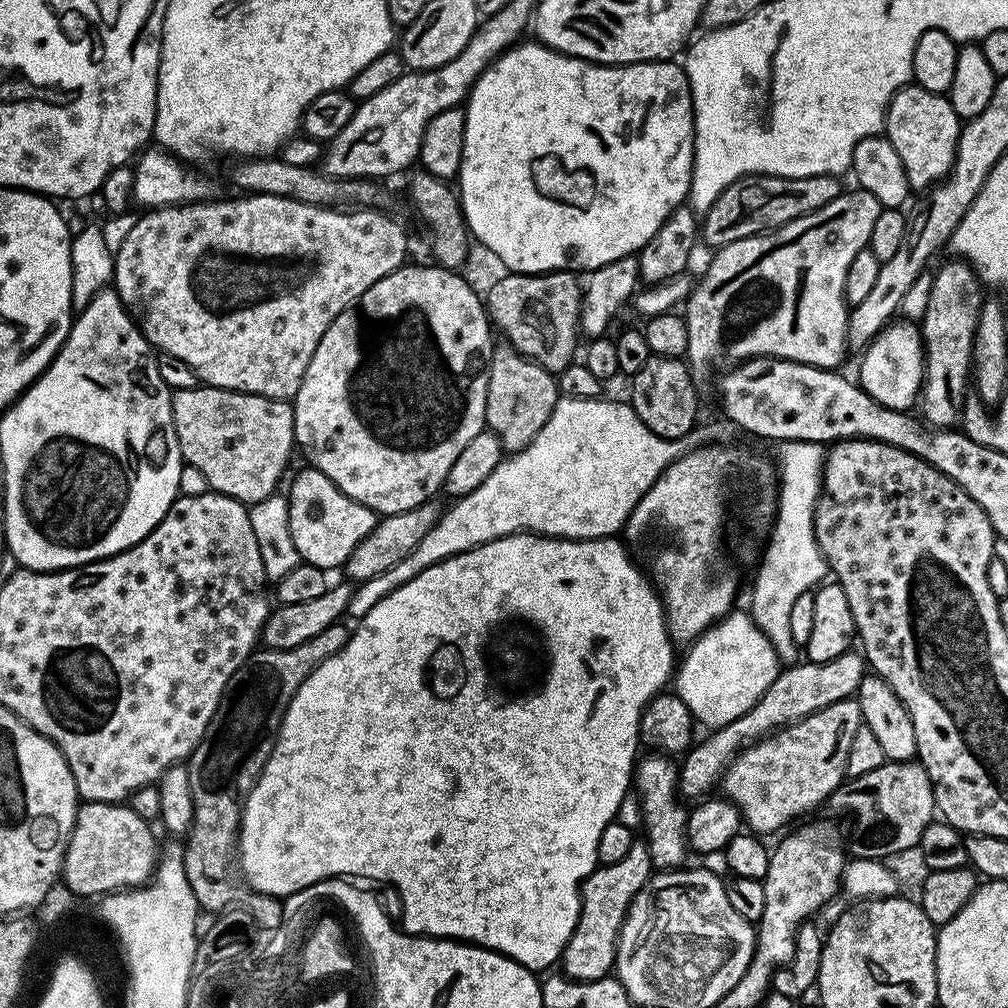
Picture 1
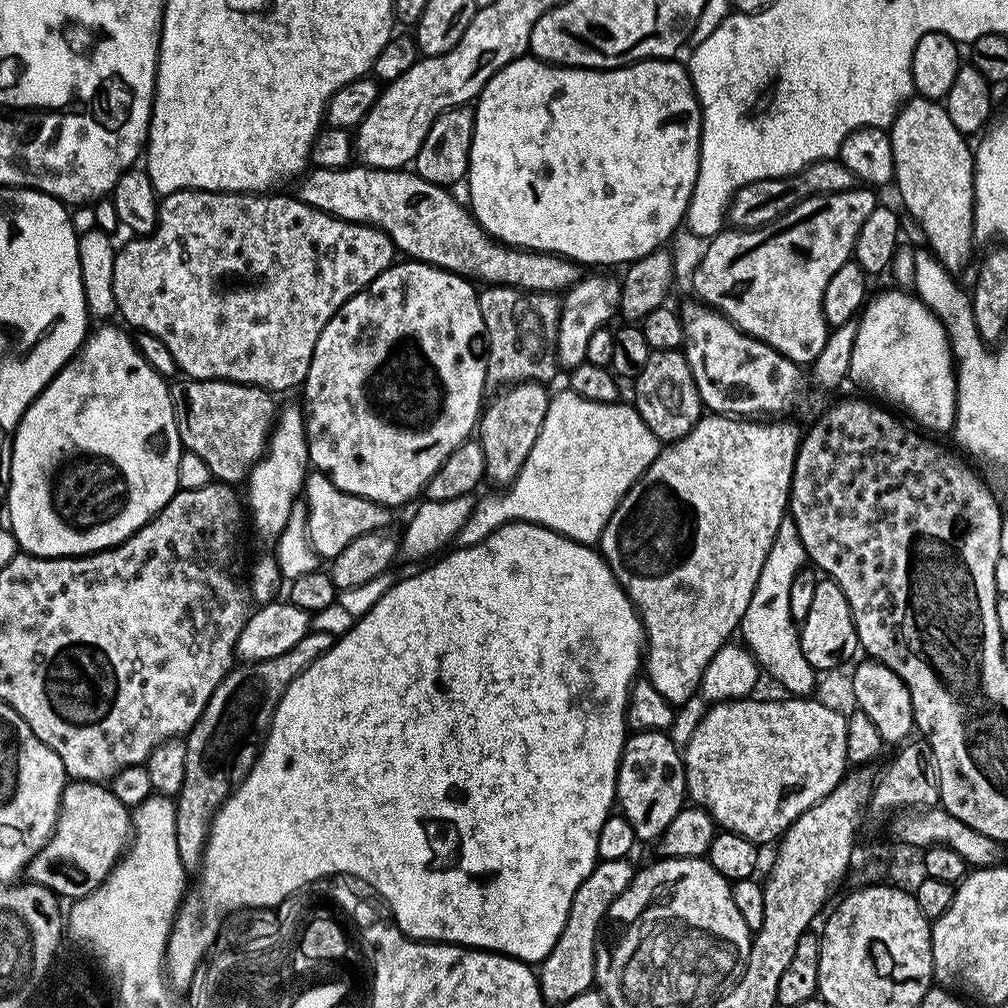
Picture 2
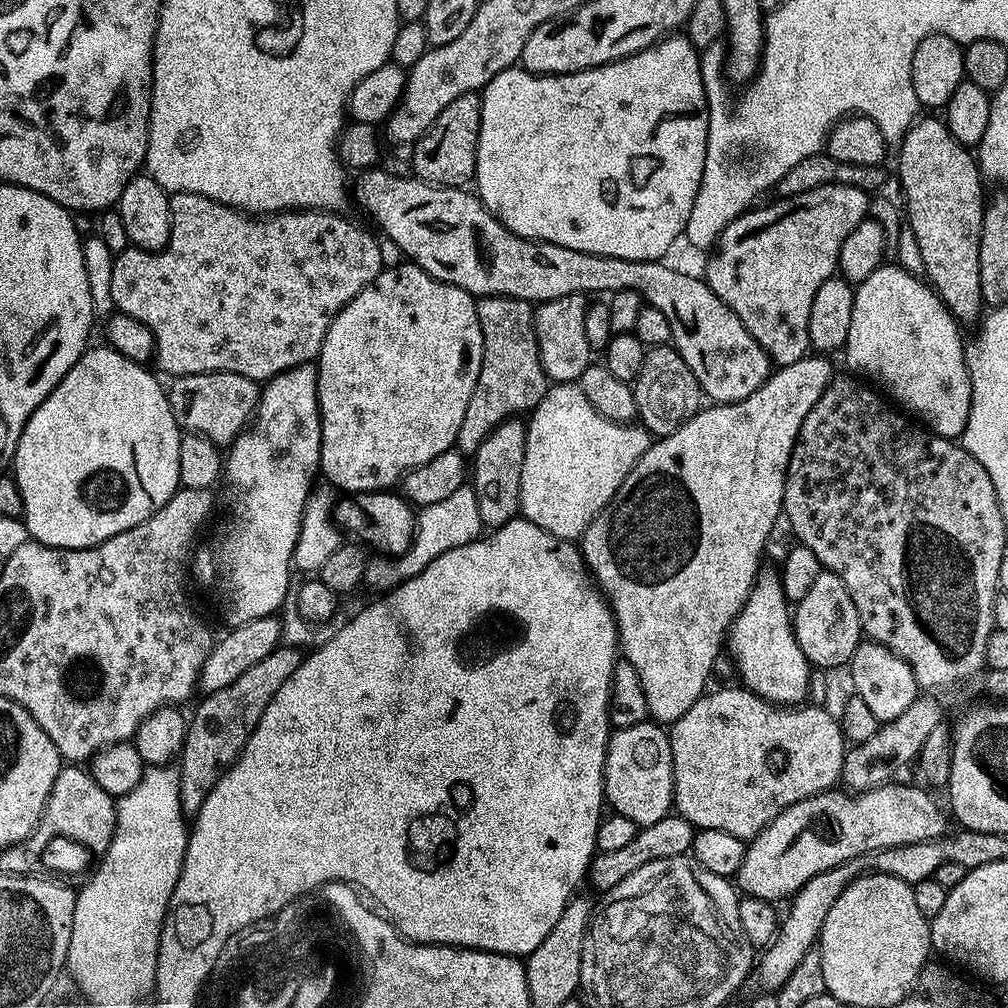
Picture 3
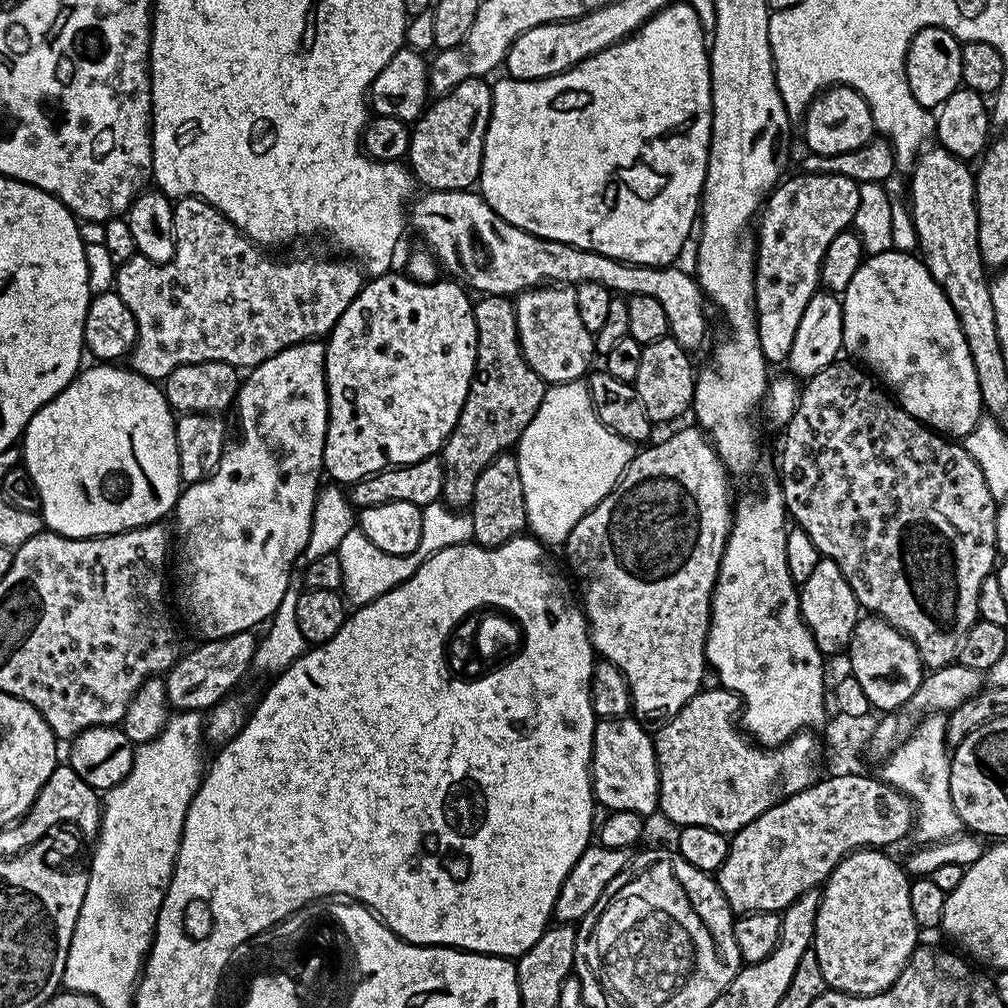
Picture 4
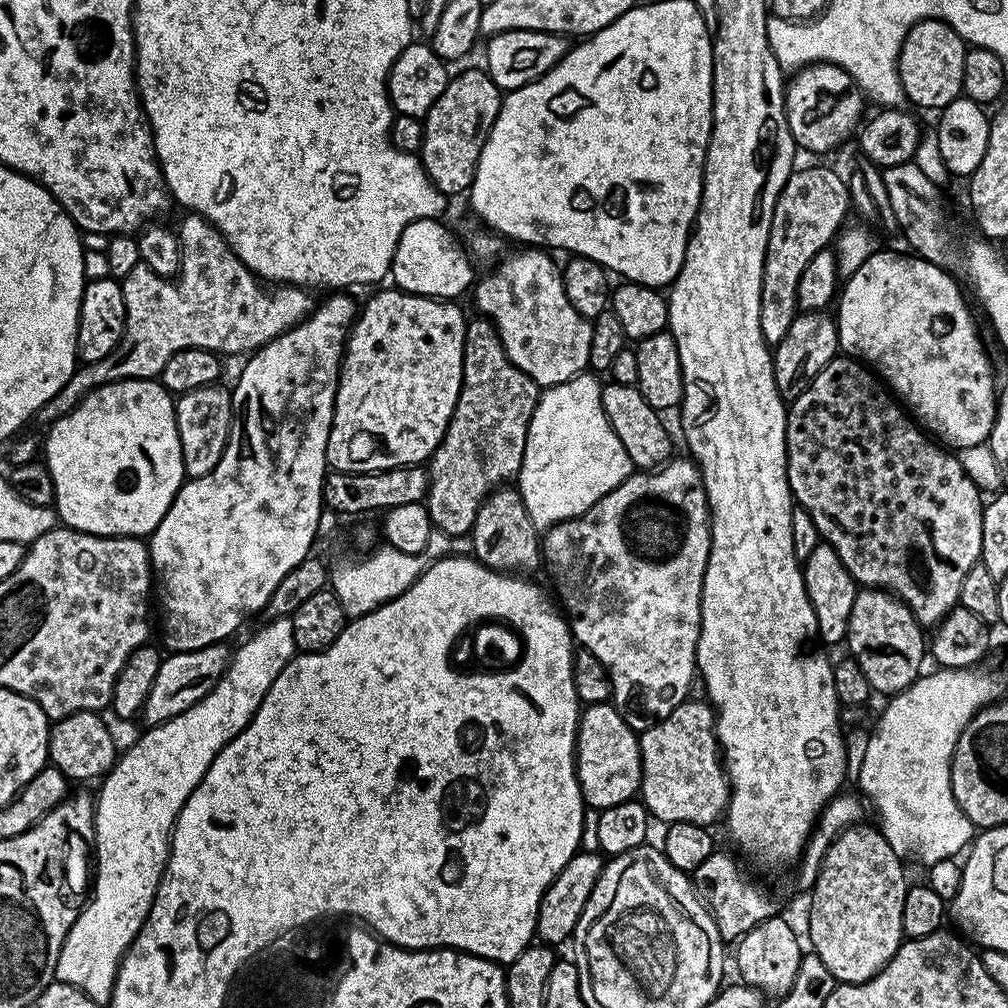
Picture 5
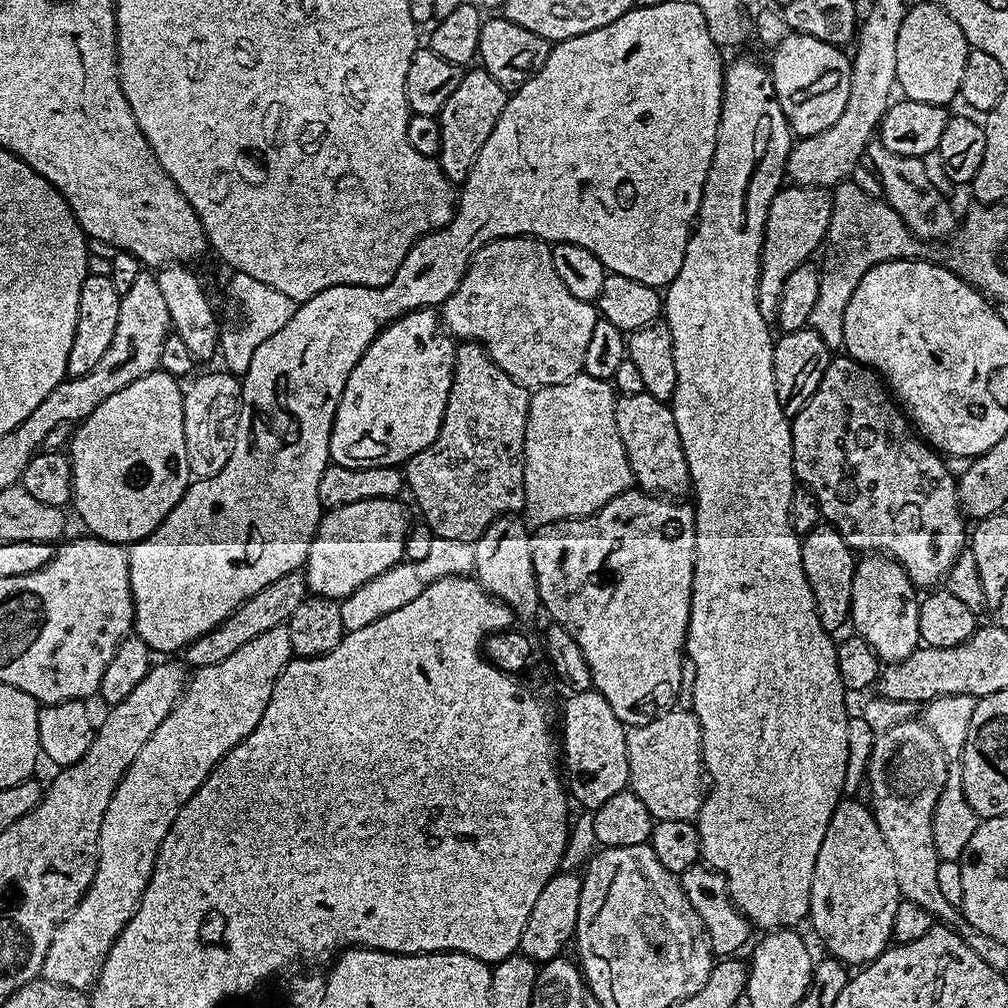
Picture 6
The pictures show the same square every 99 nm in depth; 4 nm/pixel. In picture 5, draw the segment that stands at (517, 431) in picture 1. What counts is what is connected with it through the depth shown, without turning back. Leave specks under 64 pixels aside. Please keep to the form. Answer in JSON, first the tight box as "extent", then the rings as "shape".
{"extent":[470,486,542,574],"shape":[[[505,486],[492,493],[485,500],[482,507],[478,510],[478,518],[474,518],[474,526],[470,533],[472,540],[471,555],[480,563],[488,568],[493,568],[496,572],[507,572],[509,574],[532,574],[536,567],[542,564],[542,540],[538,535],[538,530],[534,522],[530,522],[530,514],[524,505],[519,491],[515,487]]]}

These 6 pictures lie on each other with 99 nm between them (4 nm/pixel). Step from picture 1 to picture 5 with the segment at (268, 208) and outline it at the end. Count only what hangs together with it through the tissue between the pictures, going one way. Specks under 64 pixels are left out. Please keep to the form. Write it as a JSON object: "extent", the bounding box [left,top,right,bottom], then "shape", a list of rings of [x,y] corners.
{"extent":[39,214,314,422],"shape":[[[188,214],[185,217],[180,228],[178,227],[182,257],[181,273],[178,277],[180,285],[176,285],[176,282],[169,277],[154,274],[154,270],[147,268],[144,263],[130,270],[128,277],[122,281],[126,302],[126,326],[122,342],[110,354],[106,354],[106,358],[77,367],[66,382],[66,386],[40,407],[39,419],[51,422],[57,420],[59,416],[70,414],[70,410],[78,406],[78,402],[86,393],[104,384],[117,384],[119,380],[155,380],[166,366],[166,362],[170,362],[170,358],[174,358],[174,354],[182,350],[201,348],[207,352],[223,354],[225,357],[226,355],[243,357],[245,354],[251,354],[257,348],[266,347],[271,340],[290,331],[295,324],[300,324],[311,316],[314,307],[311,291],[295,286],[276,286],[271,289],[273,292],[260,288],[261,281],[256,273],[251,272],[240,261],[238,254],[234,254],[228,241],[213,224],[208,223],[199,214]]]}

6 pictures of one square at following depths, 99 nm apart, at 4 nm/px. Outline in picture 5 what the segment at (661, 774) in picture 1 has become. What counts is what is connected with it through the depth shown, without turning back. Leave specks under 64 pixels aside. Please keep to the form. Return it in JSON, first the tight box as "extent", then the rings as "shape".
{"extent":[576,704,642,810],"shape":[[[590,704],[581,711],[580,725],[576,731],[576,777],[580,783],[580,792],[589,809],[603,810],[618,806],[633,799],[639,793],[642,778],[642,758],[640,757],[640,737],[618,714],[616,705]]]}

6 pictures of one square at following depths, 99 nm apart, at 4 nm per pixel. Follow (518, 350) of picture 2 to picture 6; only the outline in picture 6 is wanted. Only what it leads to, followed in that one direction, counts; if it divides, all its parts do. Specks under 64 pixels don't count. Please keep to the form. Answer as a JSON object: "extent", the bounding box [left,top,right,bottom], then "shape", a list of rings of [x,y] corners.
{"extent":[403,340,530,544],"shape":[[[465,340],[456,344],[456,357],[454,358],[454,370],[452,371],[452,385],[448,395],[448,405],[442,418],[442,426],[430,446],[426,446],[418,454],[410,457],[407,464],[403,465],[404,483],[407,491],[412,491],[416,504],[420,507],[423,523],[427,524],[433,537],[454,542],[466,542],[475,544],[476,540],[490,526],[490,522],[497,520],[499,516],[511,516],[525,511],[524,507],[524,439],[526,438],[526,426],[528,425],[528,402],[530,392],[525,385],[510,378],[502,366],[498,366],[490,358],[487,350],[474,340]]]}

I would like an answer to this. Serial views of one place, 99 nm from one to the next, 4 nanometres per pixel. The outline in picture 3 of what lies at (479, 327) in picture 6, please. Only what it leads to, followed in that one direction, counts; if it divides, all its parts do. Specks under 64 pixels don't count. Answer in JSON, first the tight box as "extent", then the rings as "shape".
{"extent":[535,292,593,381],"shape":[[[579,292],[547,300],[535,309],[540,361],[549,381],[579,381],[582,370],[586,370],[586,366],[593,359],[592,348],[586,342],[586,310],[589,303],[589,297]]]}

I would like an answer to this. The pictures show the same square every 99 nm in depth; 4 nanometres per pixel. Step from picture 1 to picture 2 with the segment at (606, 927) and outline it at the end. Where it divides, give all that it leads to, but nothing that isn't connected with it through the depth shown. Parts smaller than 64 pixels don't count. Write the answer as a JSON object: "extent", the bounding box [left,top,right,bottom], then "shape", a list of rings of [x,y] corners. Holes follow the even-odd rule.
{"extent":[538,860,634,1006],"shape":[[[600,860],[591,874],[578,886],[570,902],[570,914],[554,950],[538,965],[540,993],[544,995],[545,1005],[563,1006],[578,994],[589,991],[596,982],[596,950],[602,936],[602,925],[605,923],[608,908],[630,886],[634,875],[633,861]],[[600,936],[600,937],[599,937]],[[596,939],[598,939],[596,941]]]}

